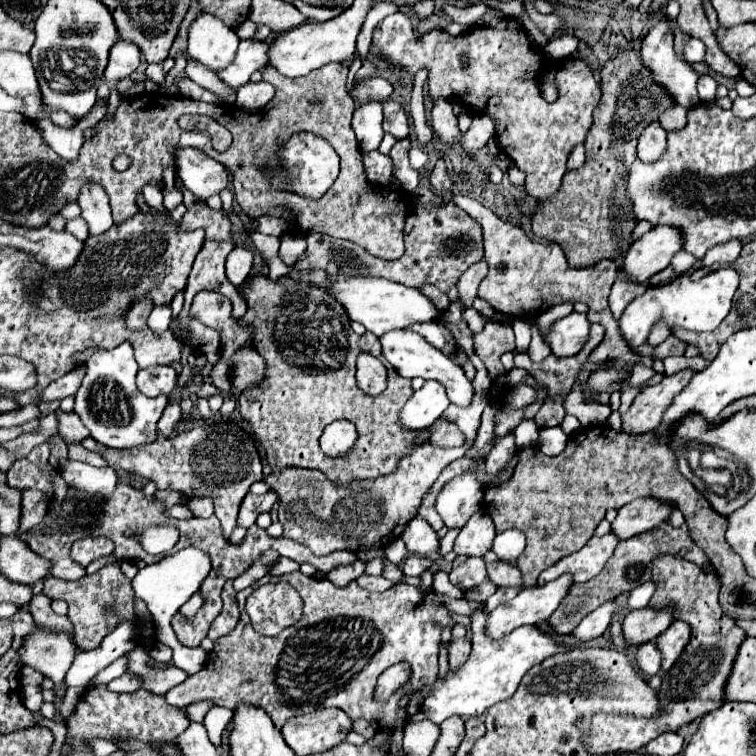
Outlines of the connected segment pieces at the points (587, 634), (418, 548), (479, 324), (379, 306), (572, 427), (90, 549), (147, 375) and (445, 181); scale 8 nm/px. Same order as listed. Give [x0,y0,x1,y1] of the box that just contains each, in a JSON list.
[[572,599,618,641],[402,517,440,557],[464,309,484,333],[328,275,438,337],[560,415,582,435],[70,537,114,567],[138,365,178,397],[430,157,452,193]]

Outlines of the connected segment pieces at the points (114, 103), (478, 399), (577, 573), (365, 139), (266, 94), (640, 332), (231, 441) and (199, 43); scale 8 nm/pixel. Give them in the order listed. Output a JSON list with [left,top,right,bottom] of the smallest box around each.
[[104,41,140,115],[442,395,488,443],[538,533,620,585],[352,103,384,151],[236,81,274,111],[620,265,739,349],[82,423,262,539],[188,15,238,71]]

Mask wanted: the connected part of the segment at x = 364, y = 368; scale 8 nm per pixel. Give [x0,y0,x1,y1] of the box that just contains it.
[356,353,388,395]

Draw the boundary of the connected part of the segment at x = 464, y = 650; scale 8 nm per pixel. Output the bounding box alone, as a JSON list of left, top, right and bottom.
[448,639,470,669]

